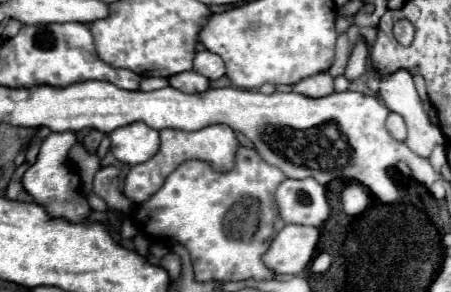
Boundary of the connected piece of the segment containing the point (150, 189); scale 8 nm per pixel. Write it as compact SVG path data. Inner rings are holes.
M213 124L213 126L201 128L197 132L183 132L183 130L167 128L167 130L161 130L159 134L161 134L159 152L151 160L147 160L143 164L137 164L137 166L131 166L131 170L125 178L125 190L123 192L135 204L147 202L163 186L165 178L185 160L199 158L199 160L211 162L211 166L217 168L217 170L229 170L231 164L233 164L233 158L235 158L235 150L239 146L239 142L235 138L235 132L225 124Z

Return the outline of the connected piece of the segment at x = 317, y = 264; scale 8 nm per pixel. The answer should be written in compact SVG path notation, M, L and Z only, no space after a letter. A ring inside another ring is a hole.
M322 252L313 259L311 270L315 273L326 272L332 264L332 257L329 253Z

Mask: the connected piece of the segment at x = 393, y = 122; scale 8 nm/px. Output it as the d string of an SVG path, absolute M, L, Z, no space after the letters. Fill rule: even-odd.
M391 112L389 114L389 118L387 118L387 130L389 130L389 134L395 138L395 140L405 140L405 136L407 136L407 128L405 128L405 122L403 122L403 118L399 116L399 114L395 114L395 112Z

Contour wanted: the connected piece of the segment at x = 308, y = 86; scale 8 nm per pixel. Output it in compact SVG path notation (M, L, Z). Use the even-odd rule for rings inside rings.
M319 72L315 76L309 76L297 84L293 84L293 92L309 96L309 98L321 98L333 94L333 76L329 72Z

